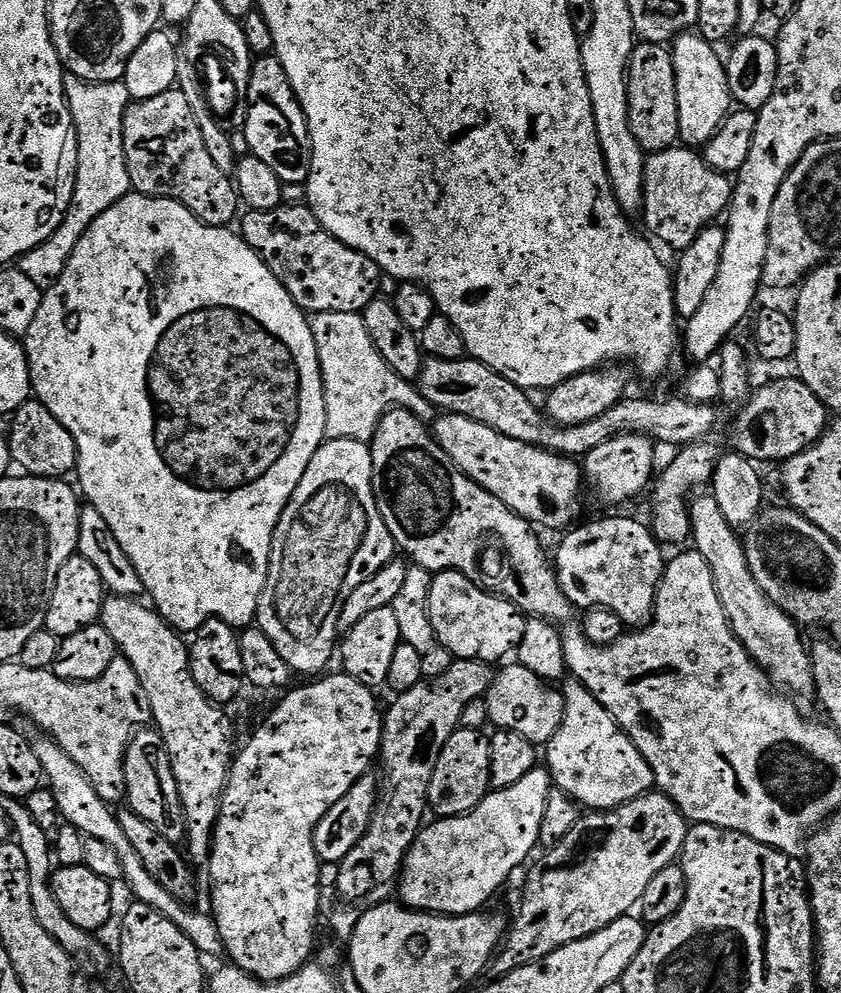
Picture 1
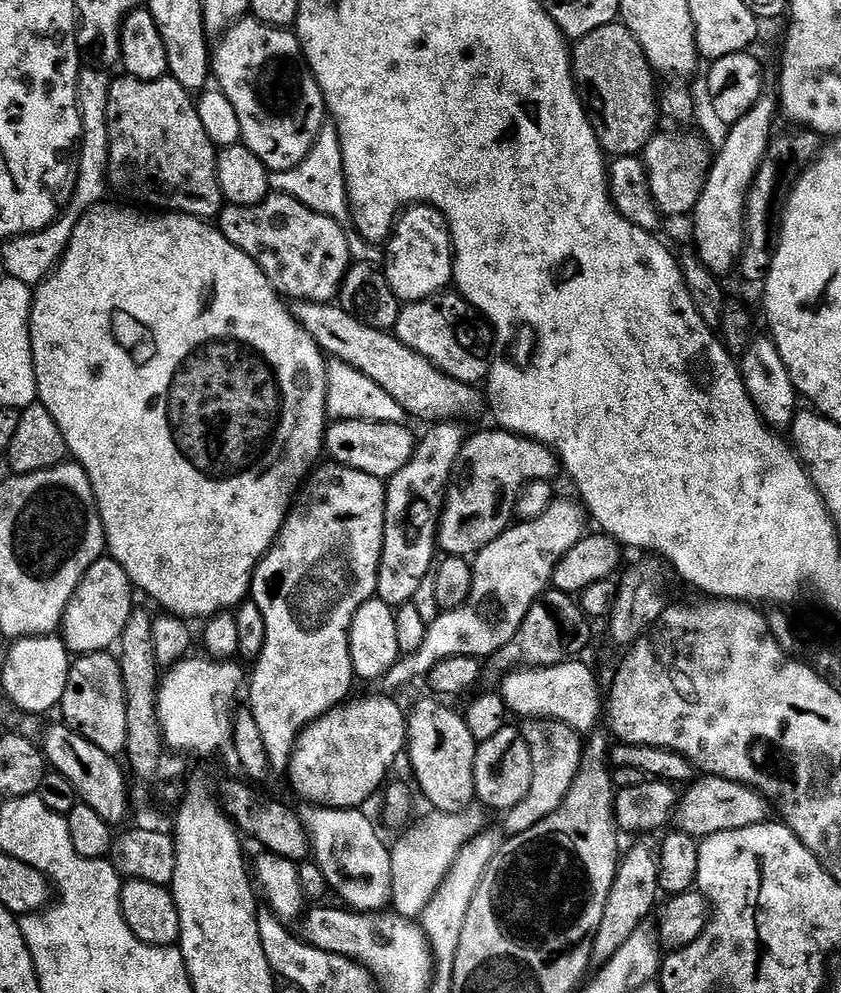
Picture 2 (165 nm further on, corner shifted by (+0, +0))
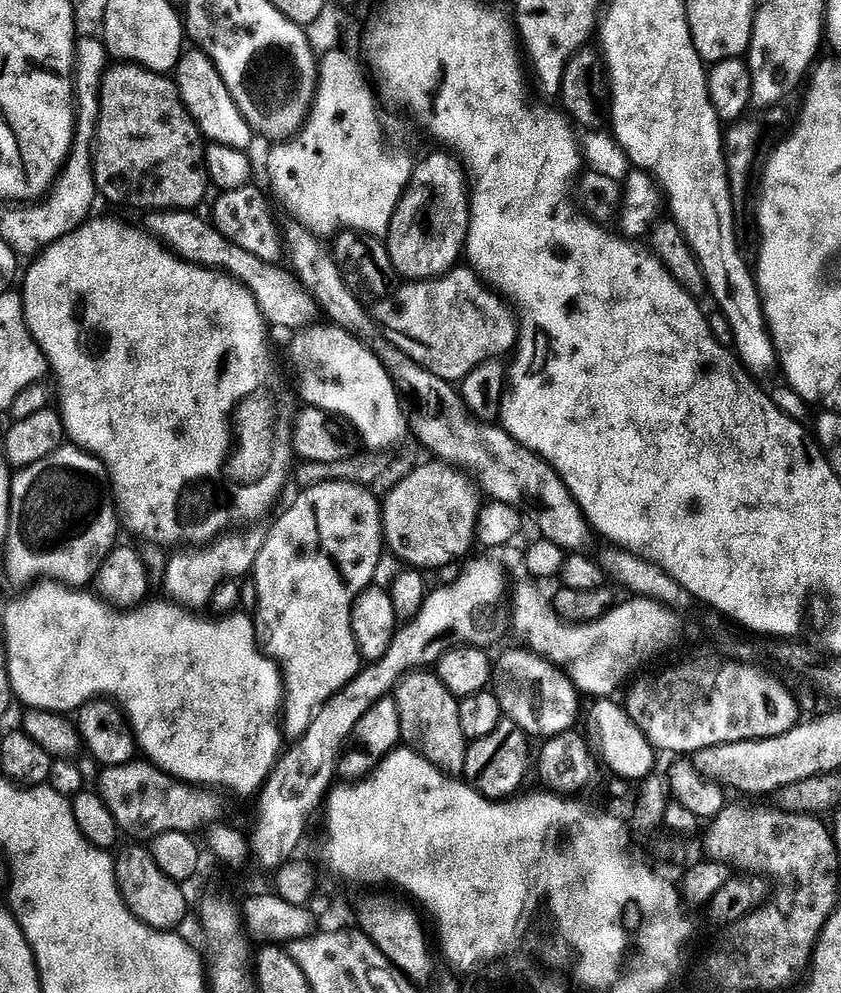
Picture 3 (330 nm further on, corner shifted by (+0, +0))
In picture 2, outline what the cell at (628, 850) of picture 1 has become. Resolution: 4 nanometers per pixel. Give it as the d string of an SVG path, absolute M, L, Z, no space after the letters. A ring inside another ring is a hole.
M708 774L700 779L704 780L693 779L679 797L674 811L674 824L679 831L703 838L726 830L742 830L742 826L762 824L769 819L770 806L754 789L733 780L724 780L721 776Z

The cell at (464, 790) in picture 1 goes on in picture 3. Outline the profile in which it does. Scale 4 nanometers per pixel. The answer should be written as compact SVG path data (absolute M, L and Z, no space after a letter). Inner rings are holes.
M413 670L403 676L396 685L394 699L398 706L400 738L405 745L415 748L449 774L463 773L468 745L470 743L462 730L460 700L432 670Z

